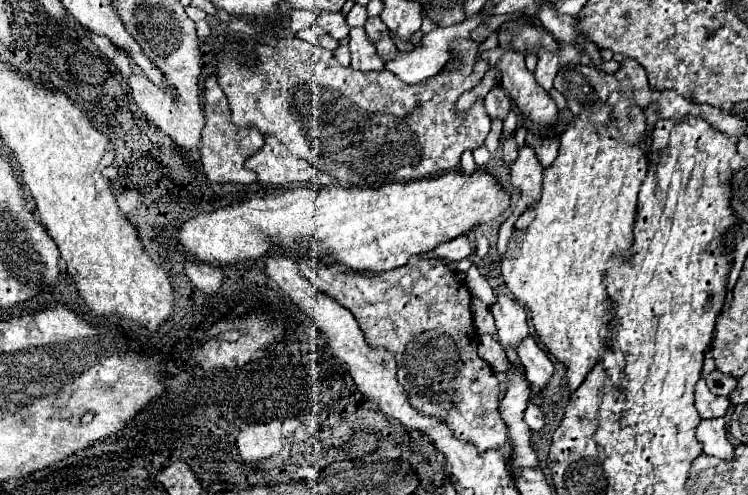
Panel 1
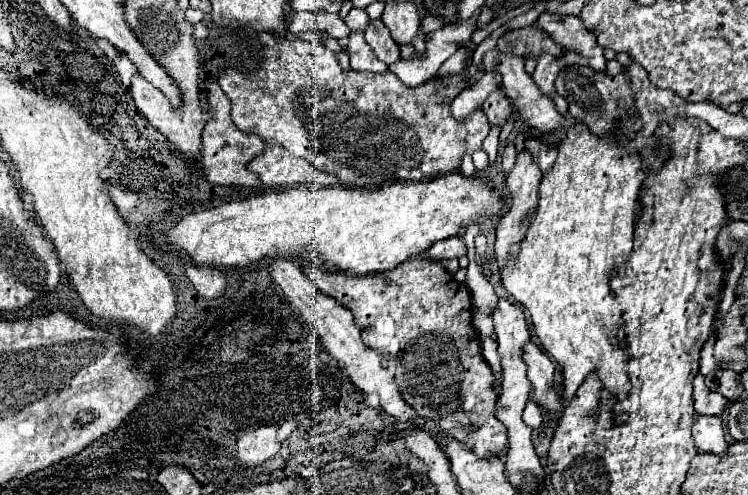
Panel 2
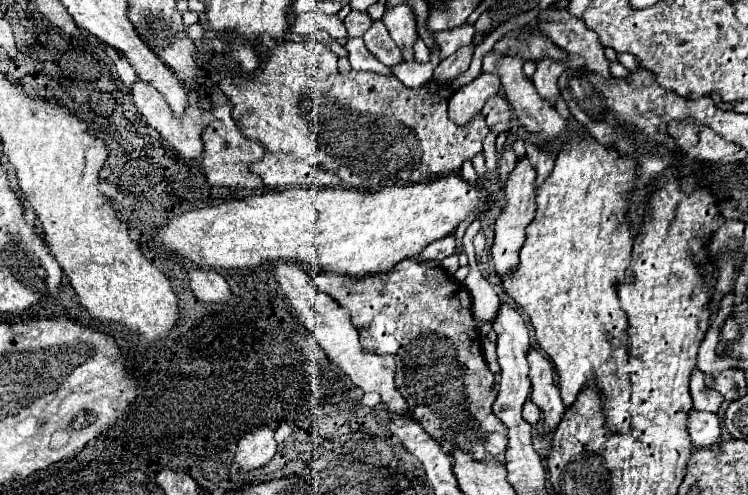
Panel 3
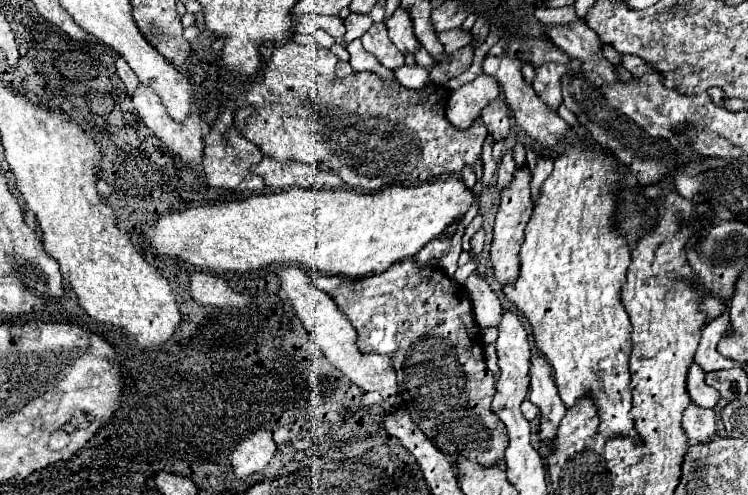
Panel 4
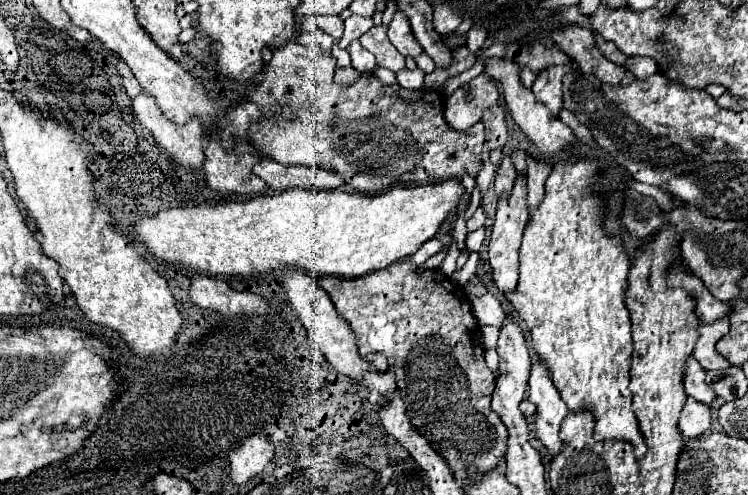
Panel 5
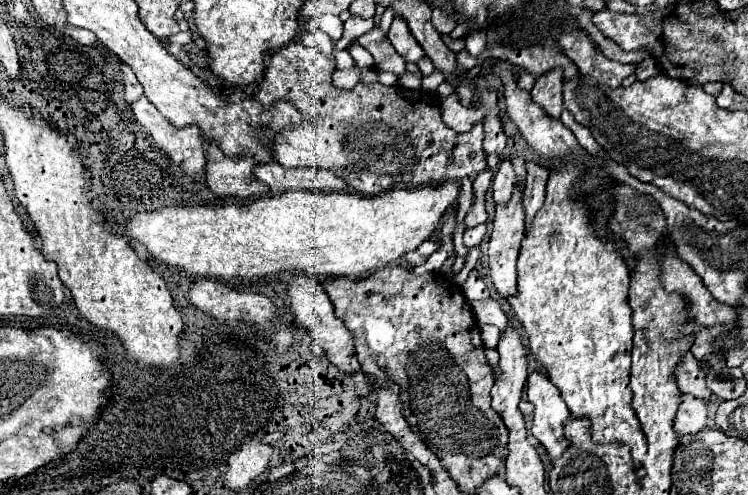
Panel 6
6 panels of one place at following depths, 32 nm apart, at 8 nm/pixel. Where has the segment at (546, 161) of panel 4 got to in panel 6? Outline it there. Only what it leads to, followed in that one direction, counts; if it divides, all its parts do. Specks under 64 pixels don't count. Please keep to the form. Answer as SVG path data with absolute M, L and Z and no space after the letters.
M530 162L528 166L528 178L526 178L526 186L524 186L524 212L526 212L526 232L532 226L532 220L536 216L536 212L542 208L544 204L544 194L546 194L546 182L550 176L550 170L544 166L538 166L534 162Z

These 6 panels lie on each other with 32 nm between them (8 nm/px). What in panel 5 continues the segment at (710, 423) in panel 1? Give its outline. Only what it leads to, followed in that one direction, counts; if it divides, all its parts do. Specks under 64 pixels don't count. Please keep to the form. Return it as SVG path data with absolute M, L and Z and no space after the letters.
M692 398L686 400L686 406L680 412L678 428L684 436L700 436L710 430L710 408Z

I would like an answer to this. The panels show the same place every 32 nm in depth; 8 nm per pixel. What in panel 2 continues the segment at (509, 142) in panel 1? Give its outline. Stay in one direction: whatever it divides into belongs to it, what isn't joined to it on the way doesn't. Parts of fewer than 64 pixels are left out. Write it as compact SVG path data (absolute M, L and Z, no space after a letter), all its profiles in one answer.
M506 144L506 148L504 148L504 152L502 152L502 172L504 174L508 174L510 170L512 170L512 164L516 162L516 150L514 150L514 144Z

